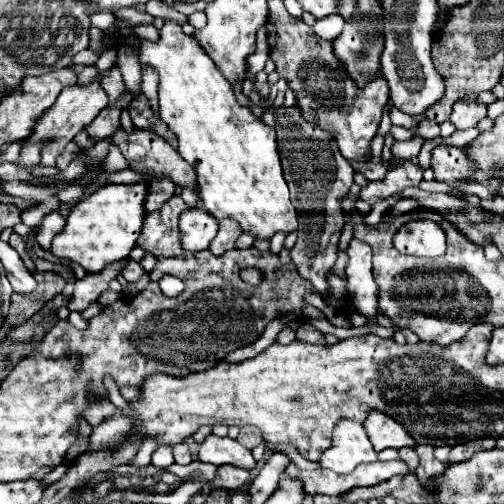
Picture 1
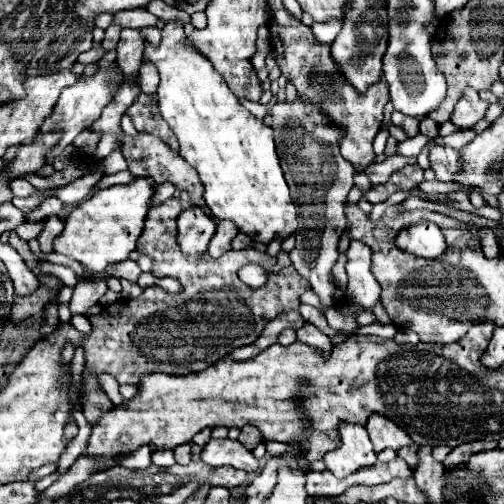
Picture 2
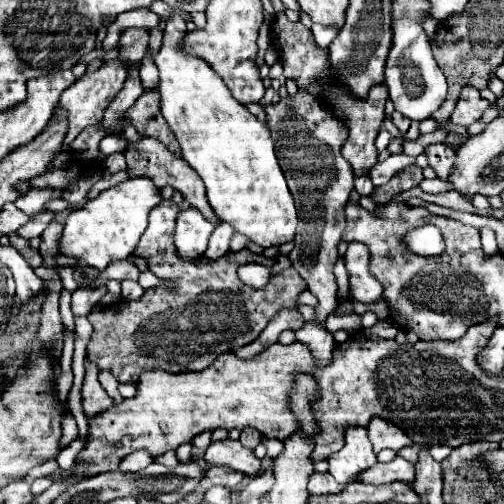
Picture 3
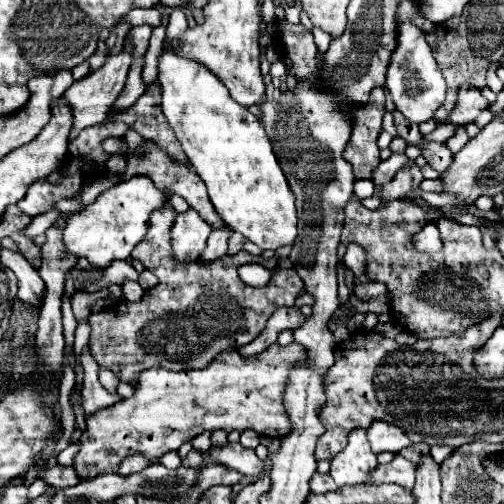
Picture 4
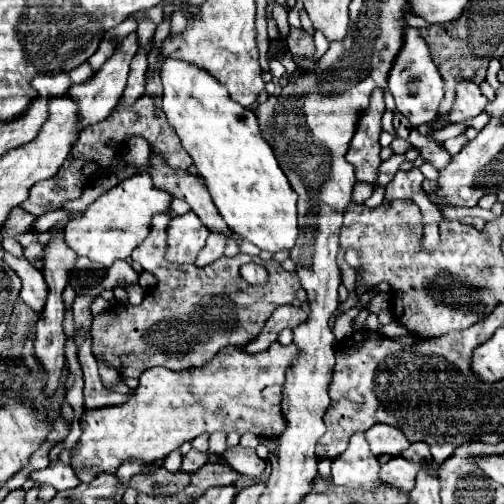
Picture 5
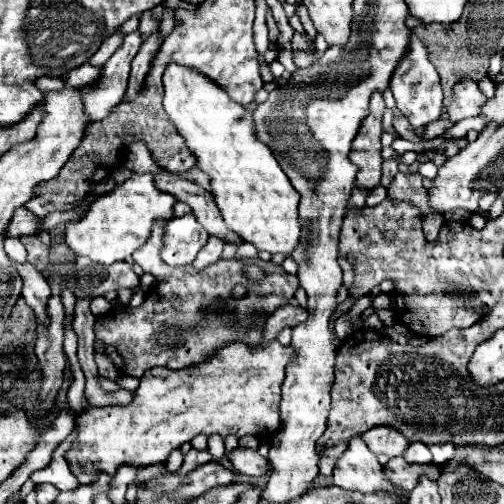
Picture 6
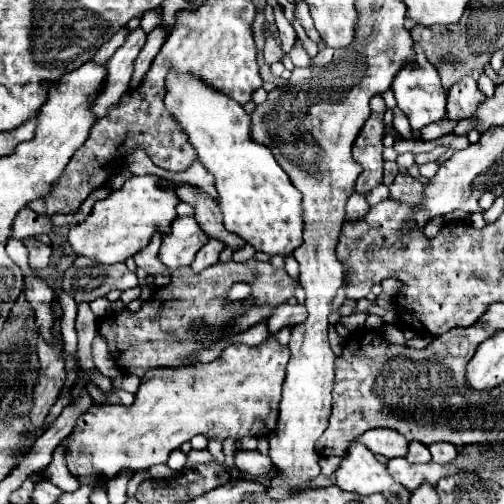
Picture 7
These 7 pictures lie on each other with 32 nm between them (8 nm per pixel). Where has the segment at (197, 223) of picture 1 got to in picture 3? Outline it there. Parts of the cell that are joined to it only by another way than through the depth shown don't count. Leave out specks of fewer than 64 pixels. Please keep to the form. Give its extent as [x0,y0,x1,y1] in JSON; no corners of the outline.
[174,208,214,260]

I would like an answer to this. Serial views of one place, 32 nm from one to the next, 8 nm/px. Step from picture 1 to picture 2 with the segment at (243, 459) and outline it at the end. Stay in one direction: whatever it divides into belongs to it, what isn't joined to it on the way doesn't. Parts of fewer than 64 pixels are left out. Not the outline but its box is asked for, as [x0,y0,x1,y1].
[202,438,260,472]

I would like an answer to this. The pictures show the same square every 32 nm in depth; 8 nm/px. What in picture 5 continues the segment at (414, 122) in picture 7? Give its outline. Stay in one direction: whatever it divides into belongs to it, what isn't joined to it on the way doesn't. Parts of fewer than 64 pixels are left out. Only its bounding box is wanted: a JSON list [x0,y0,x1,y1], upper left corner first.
[388,26,444,128]

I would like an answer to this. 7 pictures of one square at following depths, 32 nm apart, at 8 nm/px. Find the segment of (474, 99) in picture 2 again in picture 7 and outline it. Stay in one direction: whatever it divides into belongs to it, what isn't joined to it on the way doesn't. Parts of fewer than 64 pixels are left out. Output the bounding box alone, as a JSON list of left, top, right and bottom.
[448,78,486,120]

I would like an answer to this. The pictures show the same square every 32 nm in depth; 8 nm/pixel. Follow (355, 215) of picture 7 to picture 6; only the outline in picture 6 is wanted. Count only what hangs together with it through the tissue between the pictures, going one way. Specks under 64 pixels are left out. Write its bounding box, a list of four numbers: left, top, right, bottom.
[348,188,368,212]

